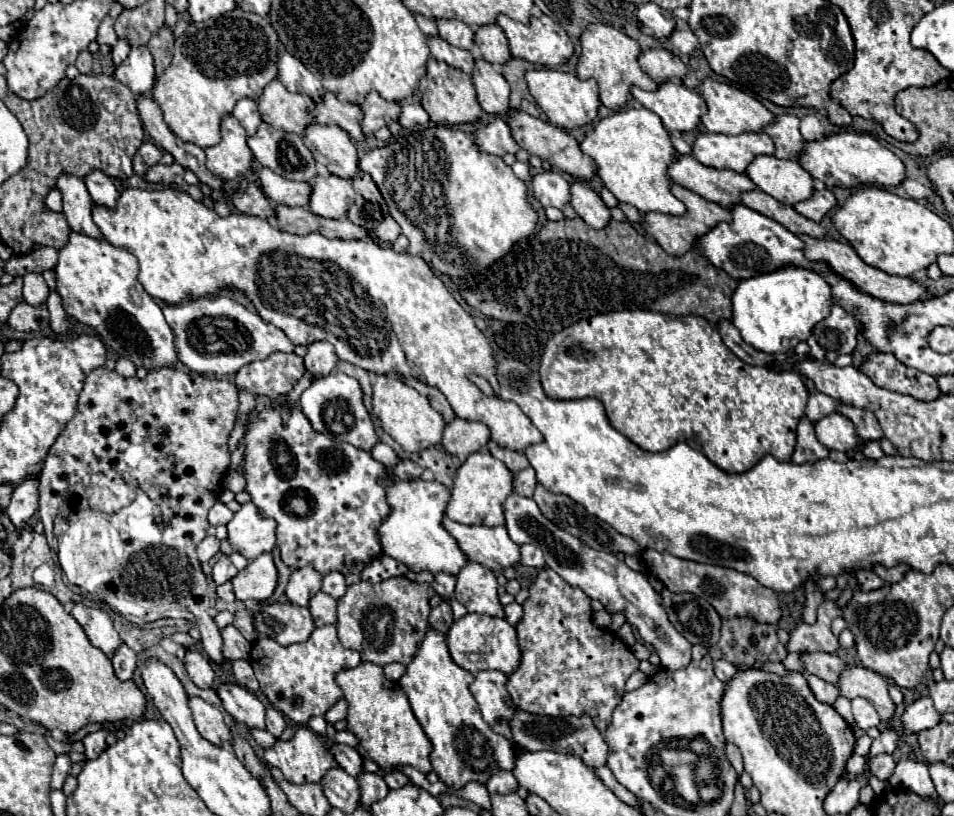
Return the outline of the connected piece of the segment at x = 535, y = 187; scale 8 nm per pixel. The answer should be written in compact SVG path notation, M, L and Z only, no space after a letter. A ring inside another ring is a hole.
M541 172L531 178L531 194L541 206L555 206L561 208L569 202L569 178L561 172Z

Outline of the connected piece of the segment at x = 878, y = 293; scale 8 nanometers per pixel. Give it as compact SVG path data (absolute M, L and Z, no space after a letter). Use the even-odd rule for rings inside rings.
M801 234L799 238L805 242L803 252L805 252L807 260L825 262L837 276L841 276L843 280L849 280L863 294L869 294L873 298L879 298L879 300L891 302L891 304L911 304L911 302L915 302L919 298L921 300L927 298L927 292L925 292L925 288L921 284L917 284L917 282L913 282L909 278L891 276L891 274L887 274L883 270L877 270L877 268L865 264L849 244L841 244L841 242L837 242L837 240L829 238L829 236L825 236L825 238L809 238L809 236Z

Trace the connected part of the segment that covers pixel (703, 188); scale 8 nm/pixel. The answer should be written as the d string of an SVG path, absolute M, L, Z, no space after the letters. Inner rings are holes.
M677 154L667 172L673 182L689 188L705 200L721 204L723 208L739 204L741 192L755 188L747 174L703 166L689 154Z

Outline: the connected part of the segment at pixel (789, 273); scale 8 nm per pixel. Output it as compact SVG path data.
M783 266L773 272L765 272L765 274L741 280L733 292L731 302L733 302L733 324L739 330L741 338L753 348L767 352L767 354L791 352L799 342L811 336L813 328L821 320L825 320L831 314L831 306L835 306L833 296L831 296L831 286L827 284L827 280L815 270L801 268L801 266Z

